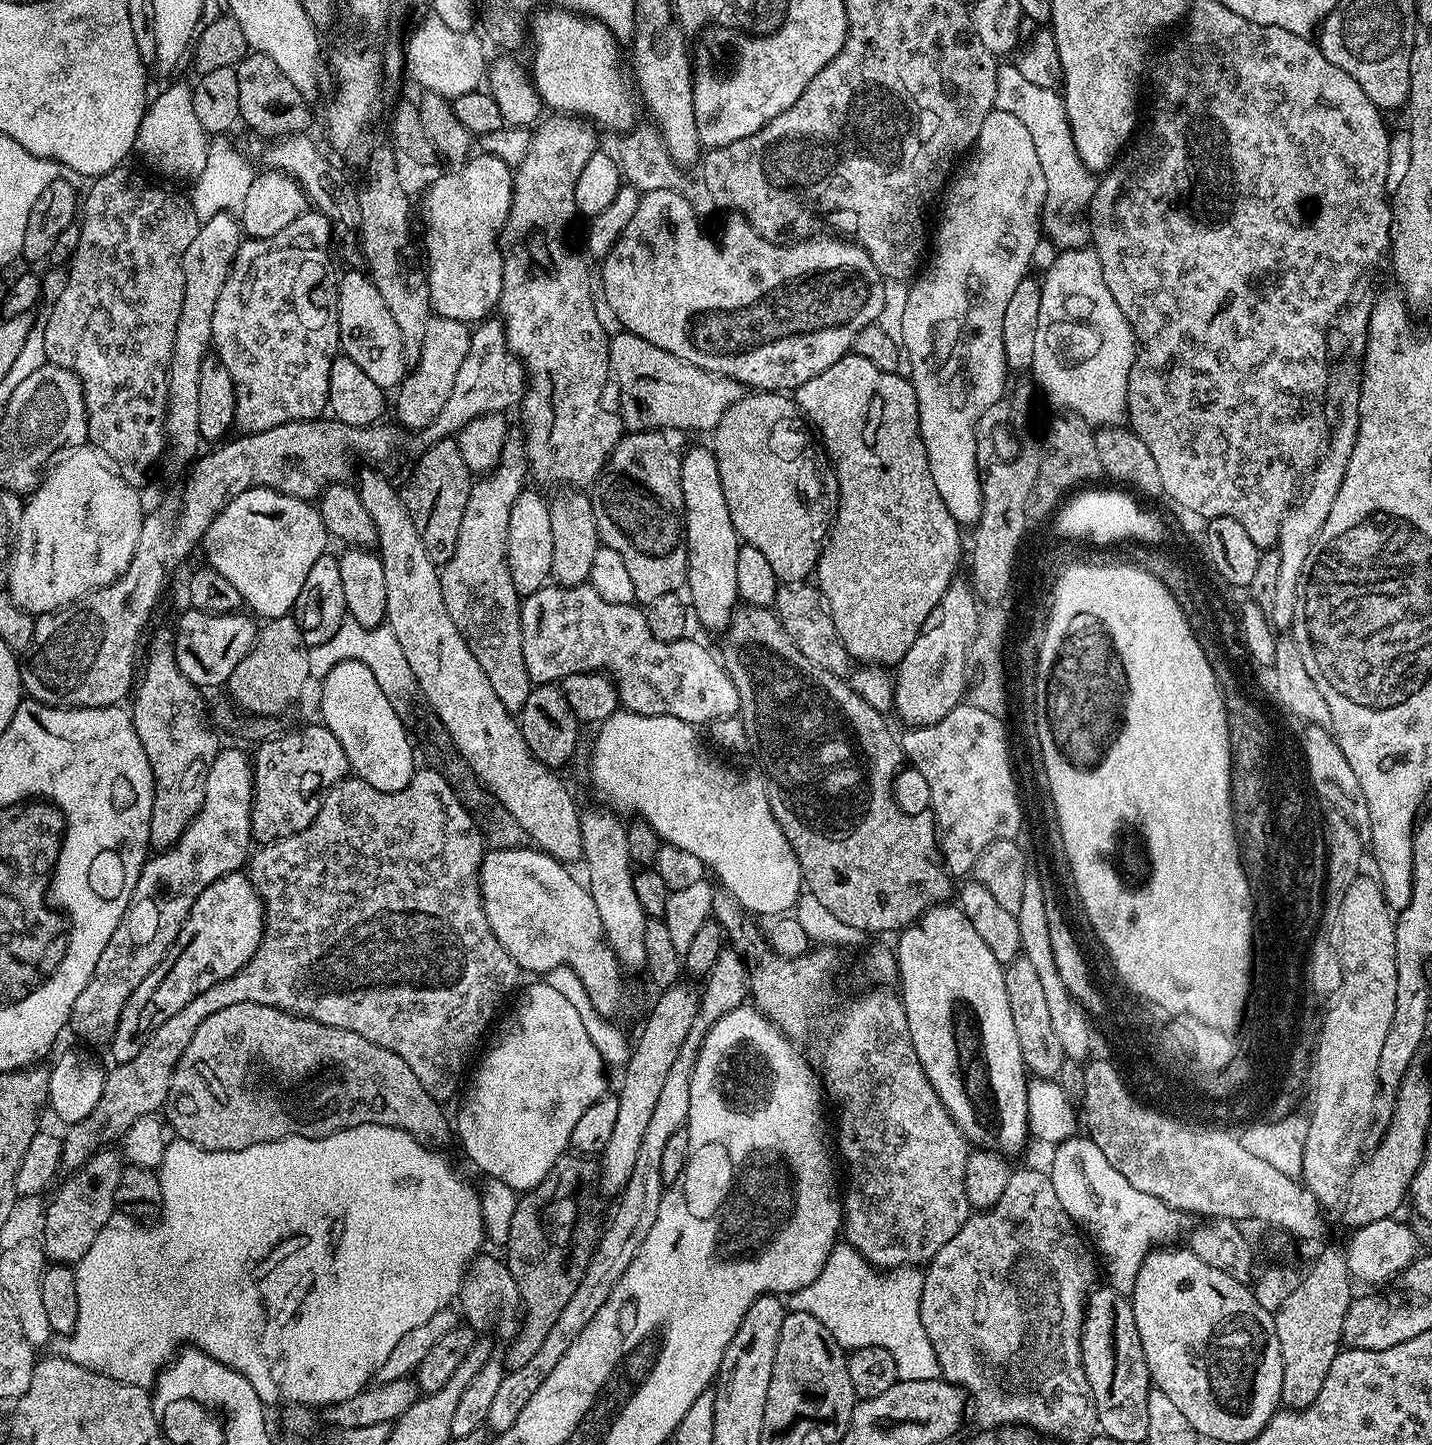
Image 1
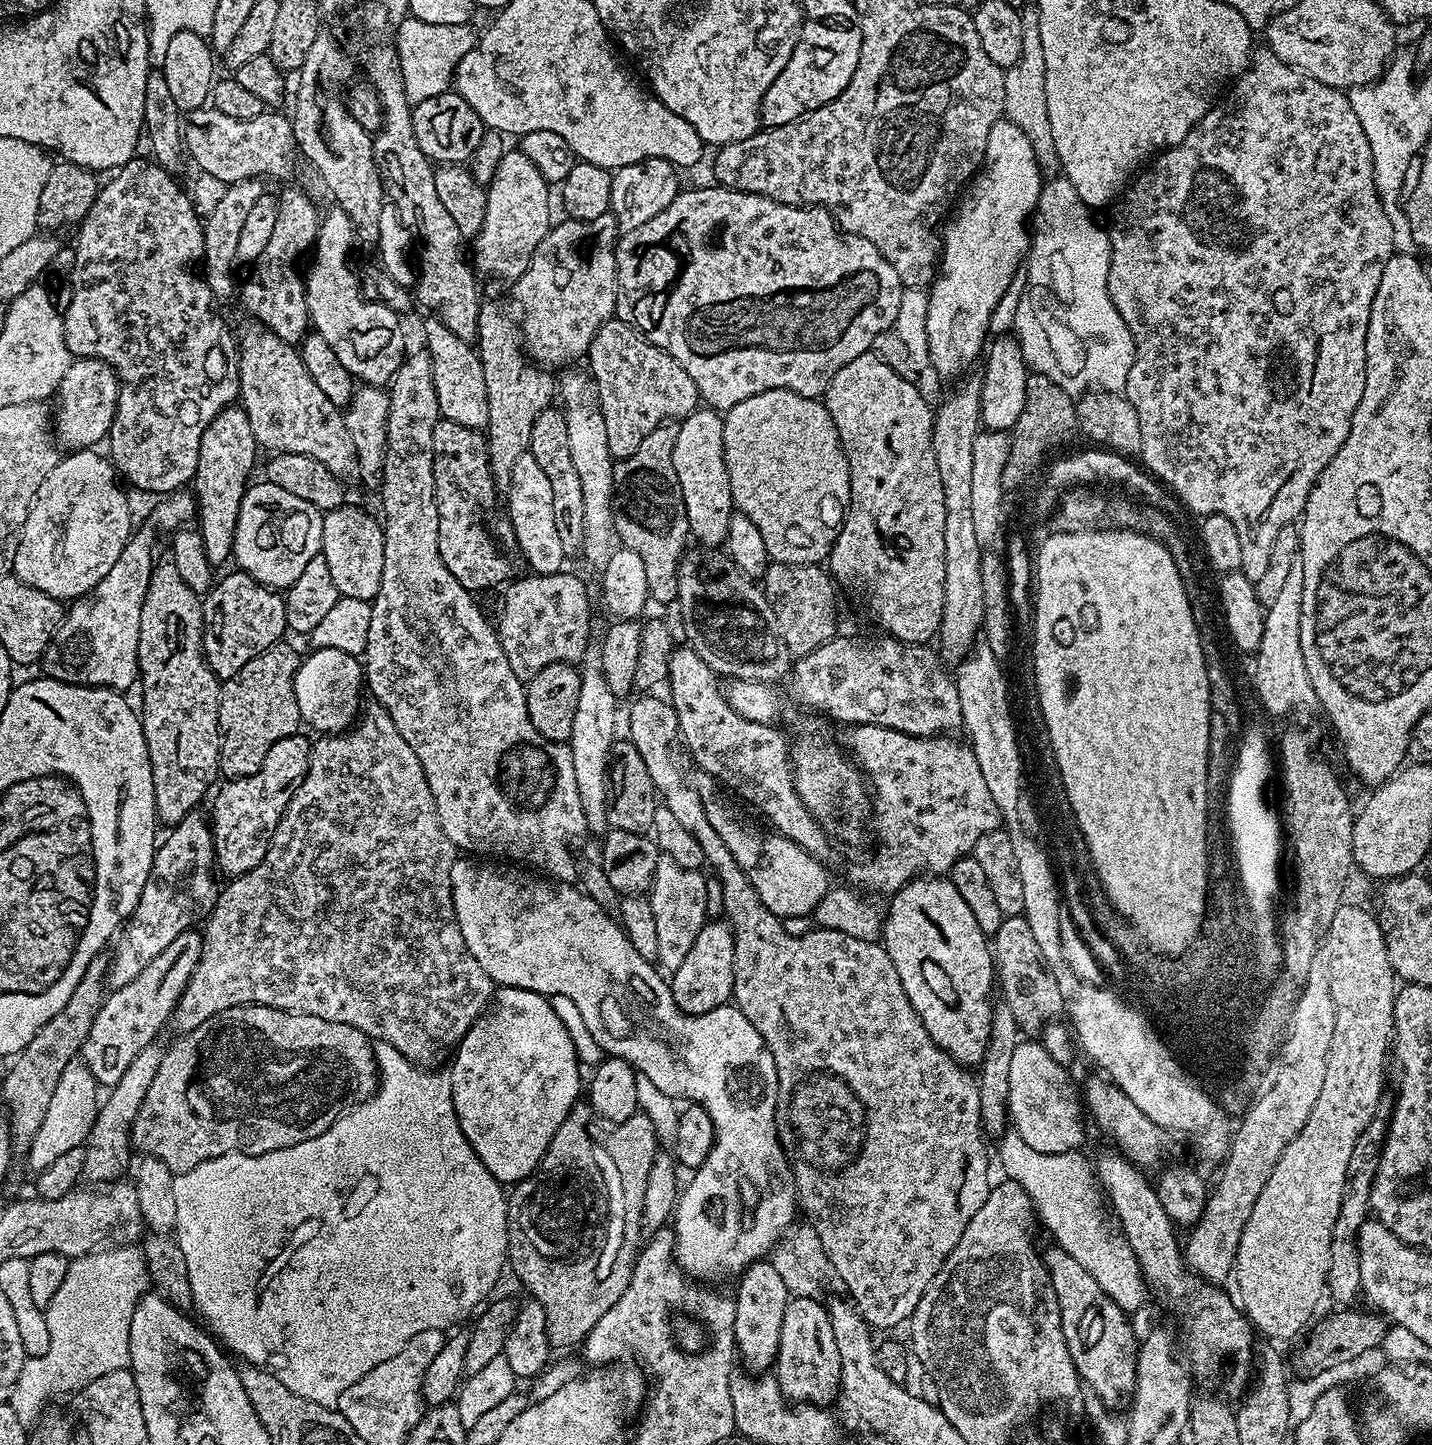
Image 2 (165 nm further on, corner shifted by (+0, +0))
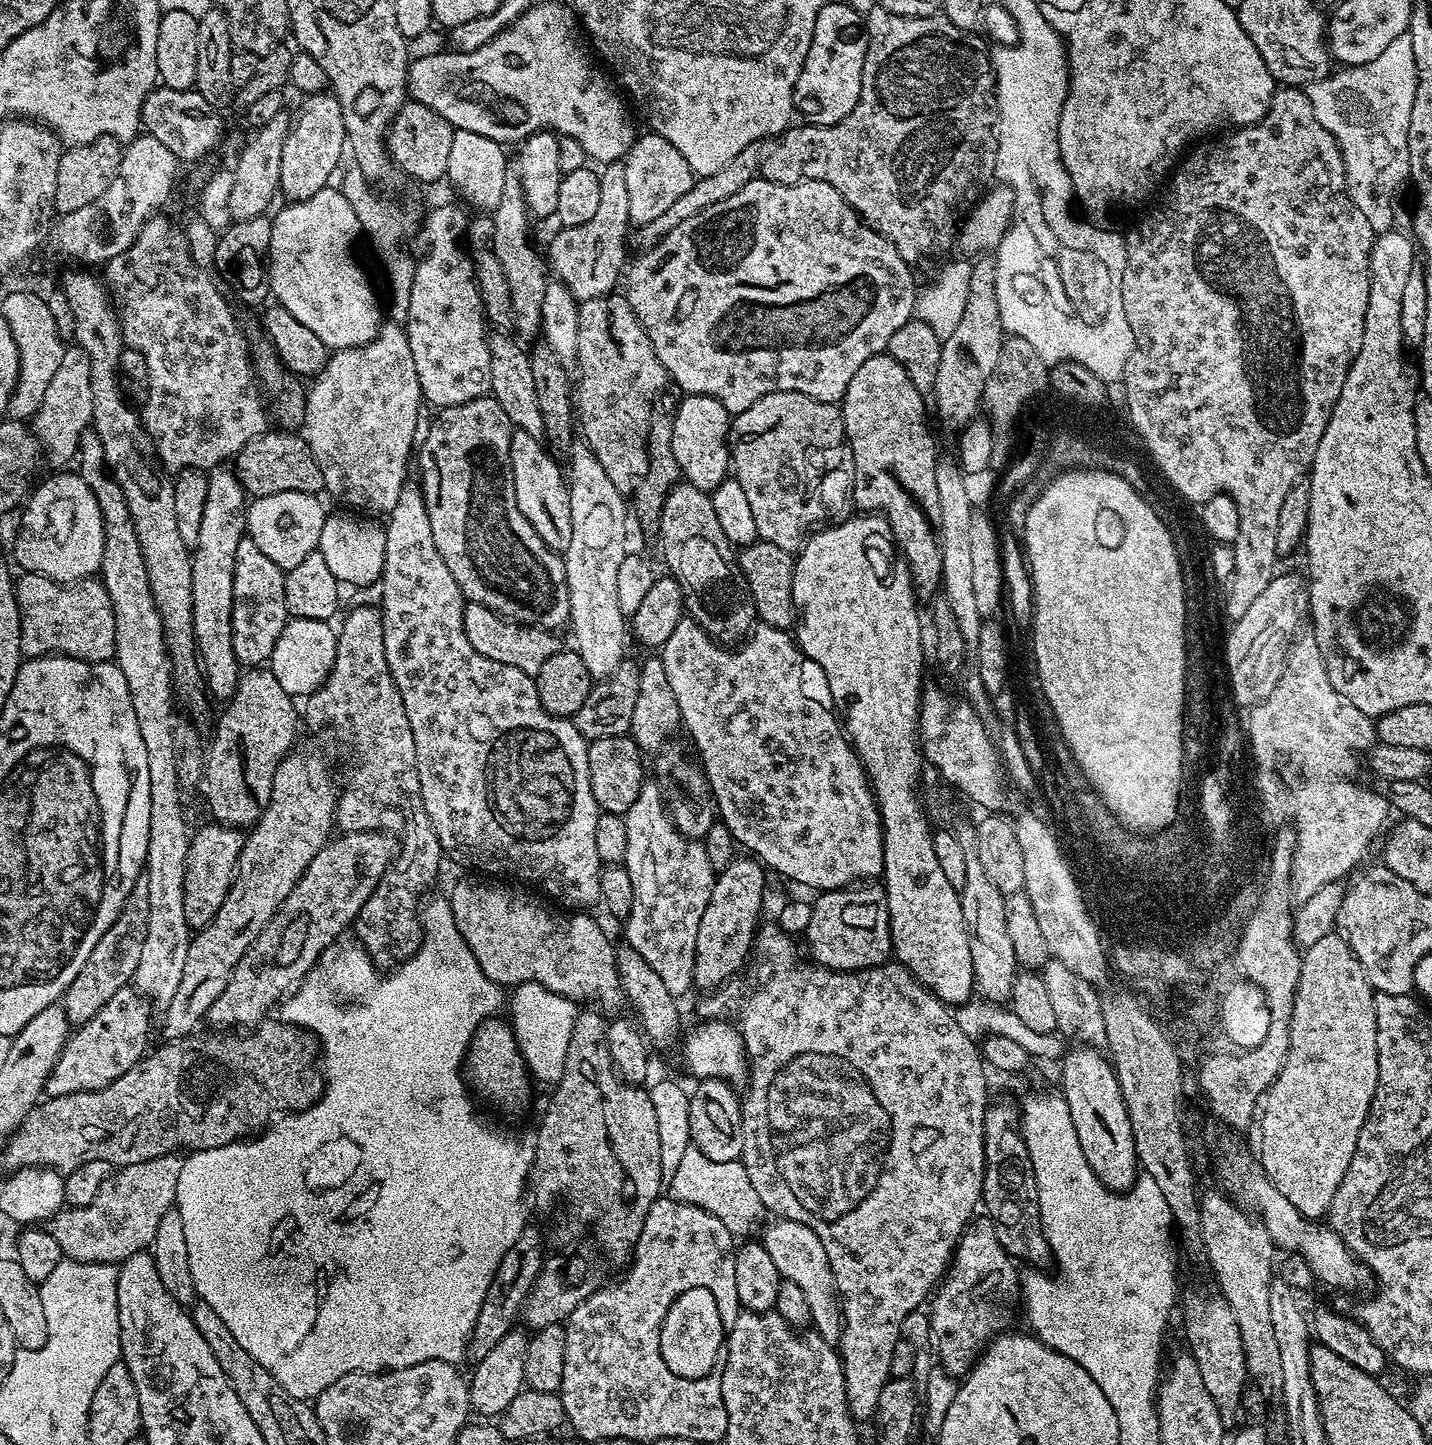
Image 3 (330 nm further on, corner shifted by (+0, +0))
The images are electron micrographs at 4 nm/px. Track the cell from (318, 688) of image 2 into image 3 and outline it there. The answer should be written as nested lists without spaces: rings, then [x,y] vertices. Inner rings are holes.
[[[289,619],[279,636],[269,660],[269,669],[278,678],[282,688],[294,698],[306,698],[317,691],[328,680],[337,656],[337,631],[324,620]]]

